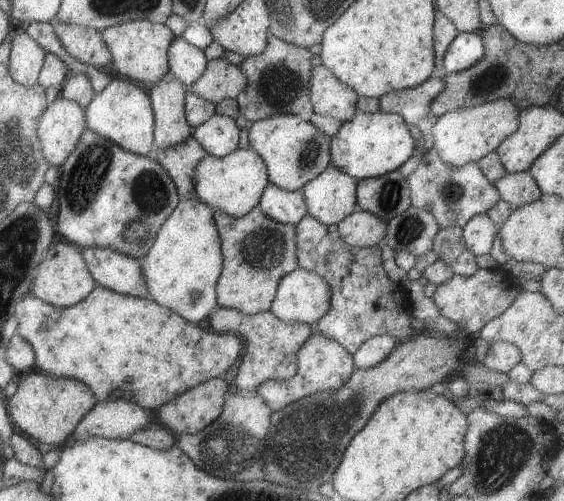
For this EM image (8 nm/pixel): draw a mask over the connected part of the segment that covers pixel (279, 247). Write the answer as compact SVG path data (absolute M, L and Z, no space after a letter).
M259 206L240 218L212 210L220 237L222 270L216 281L216 305L251 315L270 309L279 280L298 267L296 260L296 229L267 217Z

